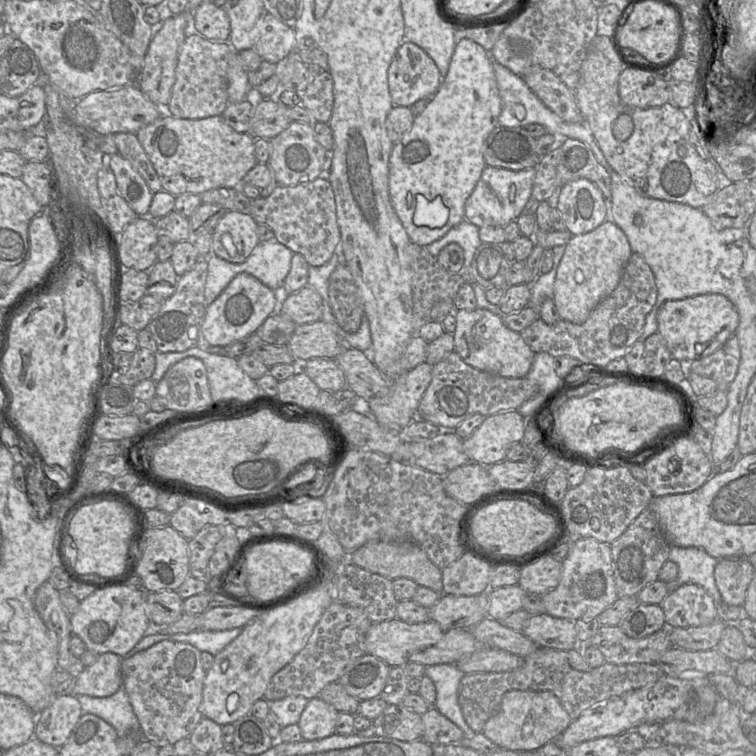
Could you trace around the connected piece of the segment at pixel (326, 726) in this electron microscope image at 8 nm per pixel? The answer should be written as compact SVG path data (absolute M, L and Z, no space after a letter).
M319 697L310 699L299 722L302 738L307 741L319 740L335 733L339 712Z

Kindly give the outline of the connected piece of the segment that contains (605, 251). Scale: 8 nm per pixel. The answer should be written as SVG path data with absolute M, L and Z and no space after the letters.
M606 219L588 233L572 236L565 246L554 282L553 301L560 318L574 324L584 323L593 309L617 287L631 255L632 250L626 235L611 219Z

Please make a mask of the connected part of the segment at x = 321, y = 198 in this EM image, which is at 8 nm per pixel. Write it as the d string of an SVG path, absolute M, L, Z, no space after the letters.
M319 176L294 186L277 184L269 196L251 201L249 215L257 224L269 226L276 241L294 253L301 254L310 266L325 264L341 241L335 196L326 176Z

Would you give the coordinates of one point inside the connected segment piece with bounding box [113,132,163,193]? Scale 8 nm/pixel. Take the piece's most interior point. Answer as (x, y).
(128, 144)

